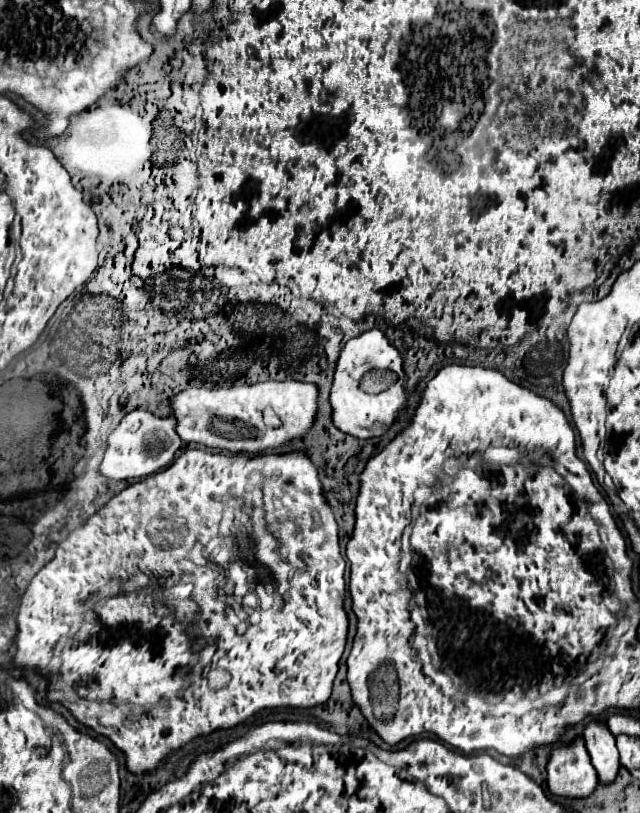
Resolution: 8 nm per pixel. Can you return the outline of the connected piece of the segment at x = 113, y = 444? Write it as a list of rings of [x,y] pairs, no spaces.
[[[143,409],[127,413],[109,437],[109,445],[101,463],[101,473],[109,479],[143,479],[169,467],[175,459],[175,453],[183,447],[183,441],[177,437],[175,427],[177,419],[173,415],[161,419]]]

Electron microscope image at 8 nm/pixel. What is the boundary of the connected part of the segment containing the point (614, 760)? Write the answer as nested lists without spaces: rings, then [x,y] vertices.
[[[601,719],[589,721],[585,725],[583,737],[599,779],[603,783],[611,783],[619,771],[619,753],[615,747],[615,737],[613,733],[609,733],[607,723]]]

